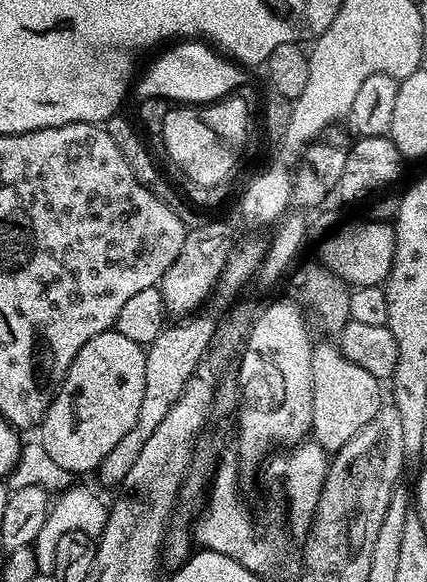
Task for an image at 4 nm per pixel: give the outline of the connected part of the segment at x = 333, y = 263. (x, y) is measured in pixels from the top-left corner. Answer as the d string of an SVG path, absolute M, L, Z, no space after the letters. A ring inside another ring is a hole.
M335 219L319 235L318 262L352 288L386 284L393 263L395 228L390 222L370 223L367 219Z

